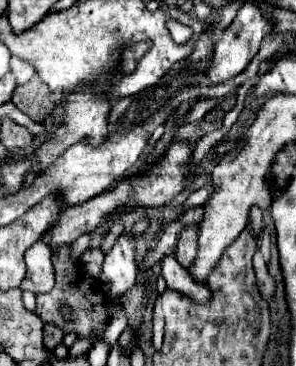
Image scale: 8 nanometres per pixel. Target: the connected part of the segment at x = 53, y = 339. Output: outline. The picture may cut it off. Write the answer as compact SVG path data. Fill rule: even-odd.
M45 324L43 332L45 332L45 344L47 346L55 348L55 346L59 346L63 342L63 330L61 328L57 328L53 324Z

